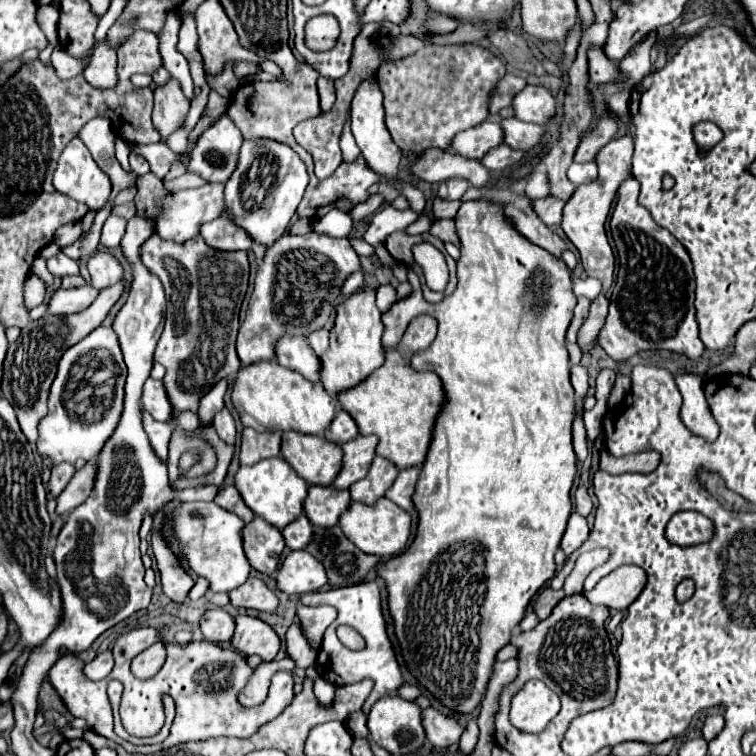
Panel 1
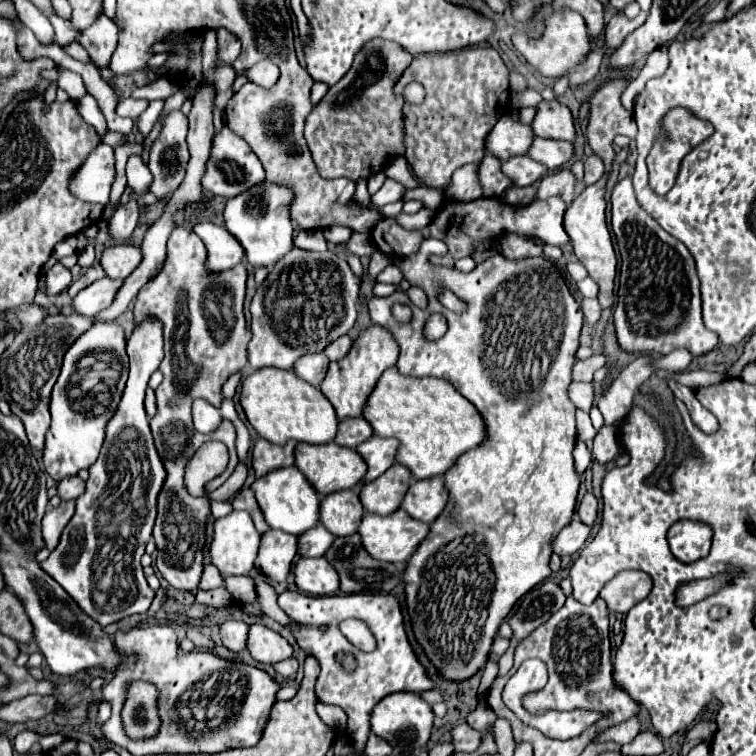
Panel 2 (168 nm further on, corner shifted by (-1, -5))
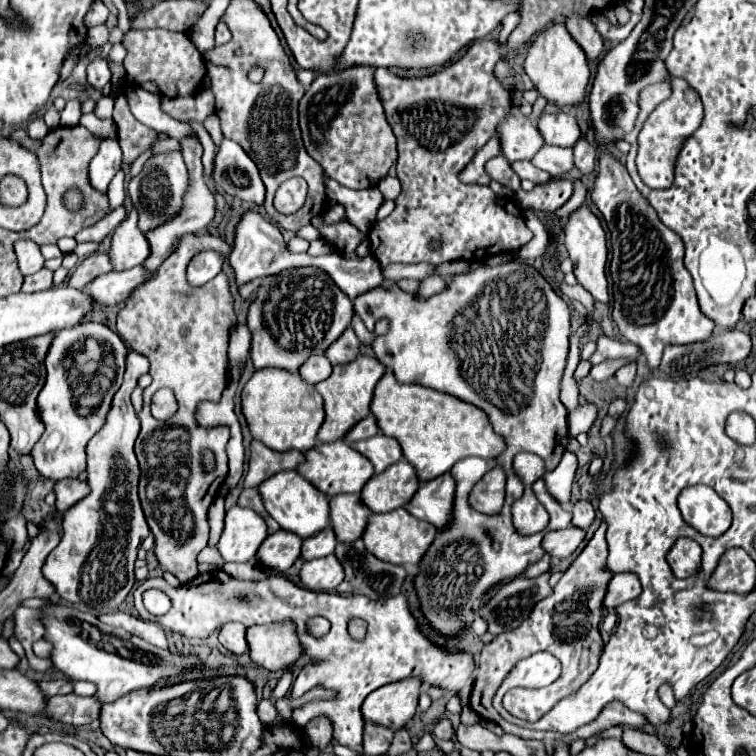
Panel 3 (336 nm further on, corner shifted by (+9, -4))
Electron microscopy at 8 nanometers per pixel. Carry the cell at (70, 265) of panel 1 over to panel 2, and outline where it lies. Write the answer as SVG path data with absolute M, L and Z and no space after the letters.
M56 262L48 272L46 272L46 280L48 280L48 292L46 294L60 294L62 290L66 290L72 282L72 274L68 268L64 268L60 262Z

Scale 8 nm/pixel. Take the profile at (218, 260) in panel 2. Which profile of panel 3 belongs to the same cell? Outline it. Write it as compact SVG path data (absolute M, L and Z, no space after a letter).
M202 251L200 255L192 257L188 265L188 283L192 287L200 287L214 279L222 271L222 259L216 255L216 251Z

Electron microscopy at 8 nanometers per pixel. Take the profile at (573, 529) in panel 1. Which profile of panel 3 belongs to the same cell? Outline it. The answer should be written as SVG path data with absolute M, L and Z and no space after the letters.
M568 525L566 529L558 529L558 531L548 531L544 535L542 547L550 557L558 557L558 559L566 559L570 557L580 543L584 541L586 531L574 525Z

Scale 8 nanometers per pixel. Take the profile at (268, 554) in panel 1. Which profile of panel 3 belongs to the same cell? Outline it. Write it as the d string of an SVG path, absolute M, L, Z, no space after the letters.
M276 531L272 533L264 545L260 547L260 551L256 553L258 559L274 569L274 571L280 571L284 573L288 567L292 567L296 563L296 559L300 557L300 547L302 547L302 537L300 535L294 535L290 531Z

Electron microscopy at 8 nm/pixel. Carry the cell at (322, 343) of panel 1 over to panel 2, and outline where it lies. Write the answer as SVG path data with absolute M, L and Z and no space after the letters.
M340 336L338 340L334 340L334 342L330 342L330 344L326 346L324 356L326 356L328 360L340 360L342 356L346 356L346 350L350 350L350 344L352 344L350 336Z

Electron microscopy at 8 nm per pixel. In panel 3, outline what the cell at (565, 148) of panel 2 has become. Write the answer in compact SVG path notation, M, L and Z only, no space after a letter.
M544 145L532 159L532 163L544 171L548 171L552 177L562 177L566 175L572 167L572 149L562 149L562 147L552 147Z

